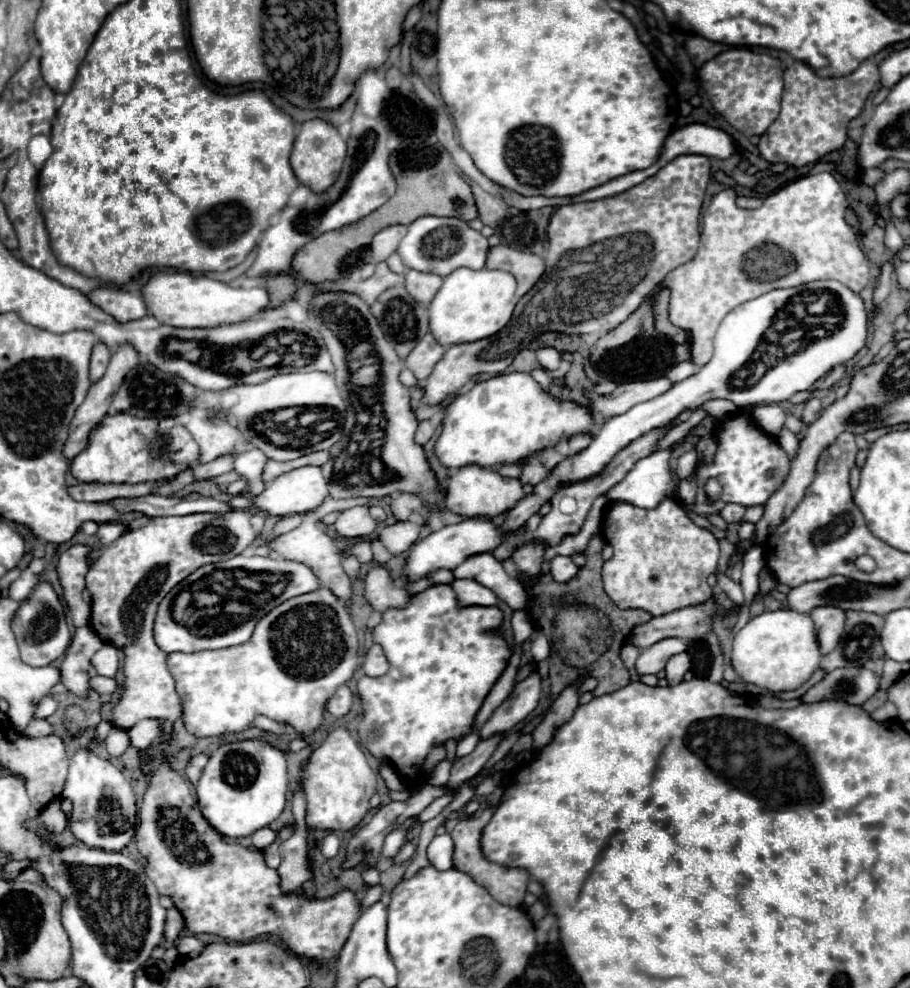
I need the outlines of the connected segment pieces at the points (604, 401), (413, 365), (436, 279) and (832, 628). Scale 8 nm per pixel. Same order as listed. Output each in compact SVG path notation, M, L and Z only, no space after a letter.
M659 376L659 378L653 378L653 380L629 382L629 384L621 384L615 392L611 392L603 398L589 402L589 406L601 418L613 418L617 414L627 412L629 408L633 408L639 402L645 402L649 398L665 394L671 386L673 386L673 382L667 376Z
M427 334L415 348L413 348L413 352L409 354L409 358L407 358L407 368L415 374L415 378L419 380L419 382L423 382L429 374L431 374L431 370L433 370L433 366L443 358L443 354L445 354L445 346L443 344L439 344L431 334Z
M409 270L405 276L405 288L423 306L431 304L437 290L441 288L441 284L443 284L443 278L437 274L425 274L425 272L417 272L417 270Z
M817 606L811 610L811 618L817 628L817 640L819 640L821 654L829 654L829 650L837 646L843 634L845 610L837 606Z

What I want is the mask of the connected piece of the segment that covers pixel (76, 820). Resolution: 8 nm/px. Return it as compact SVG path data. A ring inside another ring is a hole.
M79 748L73 754L63 798L73 802L69 828L83 844L119 852L135 836L135 796L129 782L111 762L97 758L91 750Z

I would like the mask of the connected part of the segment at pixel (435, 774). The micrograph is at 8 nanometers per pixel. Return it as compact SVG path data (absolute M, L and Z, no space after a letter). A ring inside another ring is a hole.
M447 760L439 762L435 766L435 770L431 772L429 782L433 782L433 784L445 784L449 780L449 770L451 770L451 762L447 762Z

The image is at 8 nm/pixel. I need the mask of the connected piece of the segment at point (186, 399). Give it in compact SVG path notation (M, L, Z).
M137 366L133 368L121 390L113 396L113 402L109 406L109 414L131 414L137 418L163 418L163 416L177 416L181 412L187 412L191 408L191 402L195 400L197 388L181 382L179 378L173 378L171 374L165 374L153 366Z

